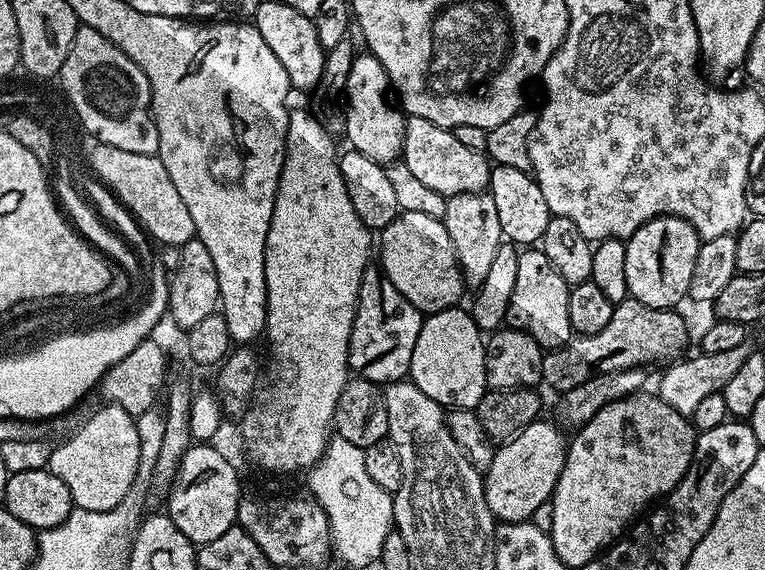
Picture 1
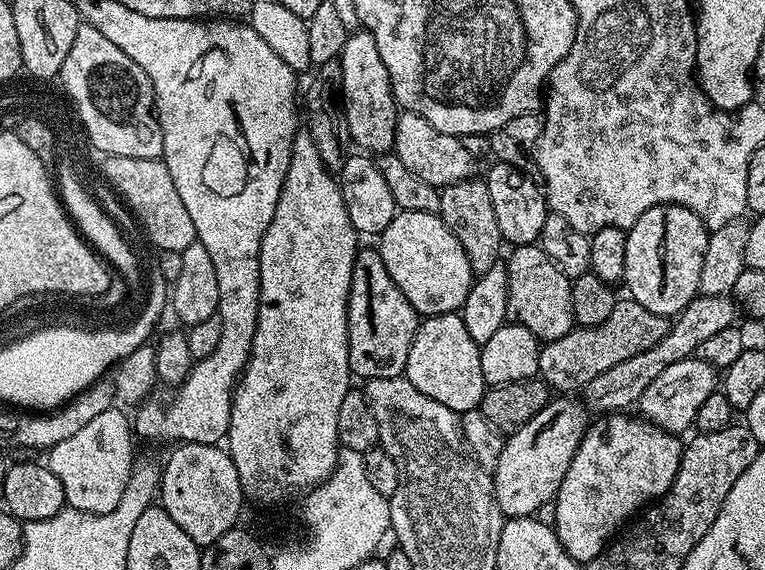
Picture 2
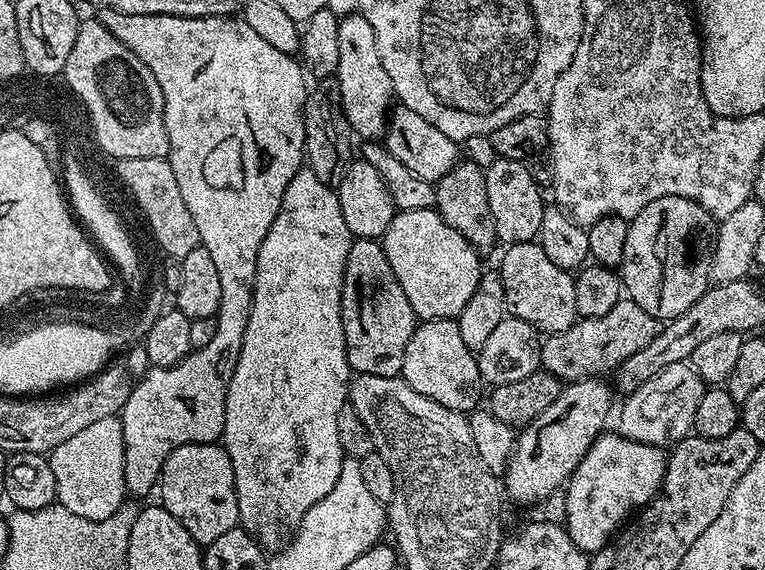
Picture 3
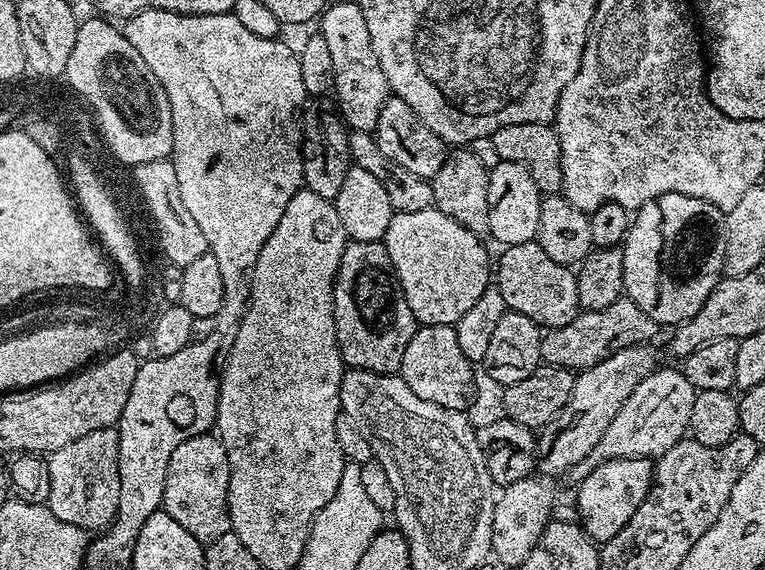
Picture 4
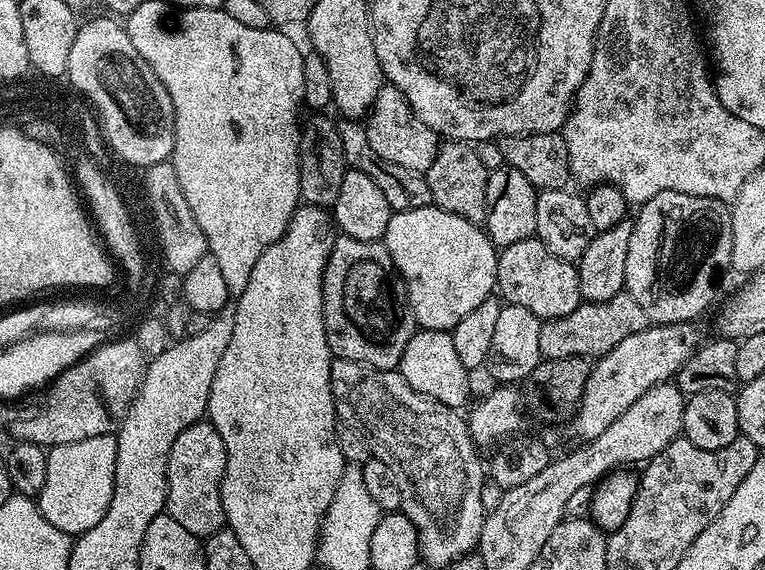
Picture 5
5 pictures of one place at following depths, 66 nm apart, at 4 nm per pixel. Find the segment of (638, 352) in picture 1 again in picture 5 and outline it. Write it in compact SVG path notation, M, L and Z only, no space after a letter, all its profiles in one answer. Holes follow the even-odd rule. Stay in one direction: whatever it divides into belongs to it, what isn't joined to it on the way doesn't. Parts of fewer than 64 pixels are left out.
M622 291L606 302L581 302L570 314L543 321L538 334L538 346L541 357L545 360L575 356L599 358L614 350L618 342L630 338L630 334L638 334L649 327L649 324L642 306L638 306L638 302L634 302L634 298L627 291Z

